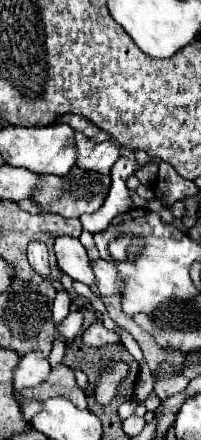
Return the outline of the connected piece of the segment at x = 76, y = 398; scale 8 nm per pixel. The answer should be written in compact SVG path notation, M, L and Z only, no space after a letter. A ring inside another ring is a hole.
M56 365L50 371L50 377L46 379L46 383L40 383L36 387L28 387L28 389L20 389L16 393L16 401L20 405L30 403L30 401L46 401L50 397L66 397L70 399L76 407L86 407L86 395L84 391L76 385L76 377L74 377L74 369L66 367L66 365Z

